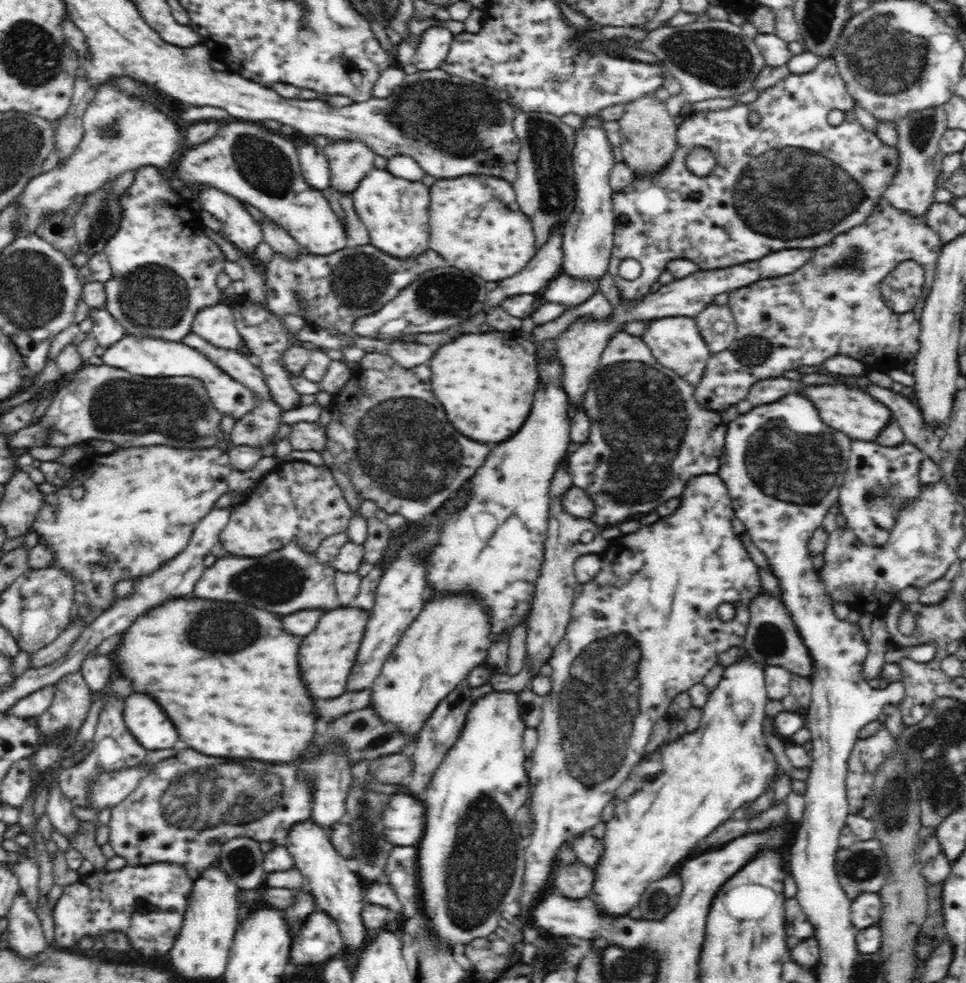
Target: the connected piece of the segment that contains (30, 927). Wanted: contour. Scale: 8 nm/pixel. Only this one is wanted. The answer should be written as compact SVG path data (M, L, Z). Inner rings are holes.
M21 889L16 892L7 912L8 948L22 958L34 958L46 950L39 916L32 911Z

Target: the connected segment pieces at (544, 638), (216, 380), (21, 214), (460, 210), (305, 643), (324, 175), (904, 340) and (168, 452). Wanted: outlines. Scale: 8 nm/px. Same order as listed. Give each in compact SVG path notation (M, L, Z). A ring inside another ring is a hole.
M564 456L556 468L556 474L550 480L549 518L544 561L539 578L536 580L534 599L527 620L525 664L532 667L532 679L541 674L539 671L542 664L550 660L554 646L562 640L570 622L574 598L580 584L574 575L576 560L579 556L586 554L602 555L610 542L602 537L600 527L591 524L589 520L580 520L565 511L562 506L562 497L572 486L572 479L567 473L567 457Z
M125 334L118 343L106 348L101 358L103 364L120 368L138 376L192 377L198 379L204 383L212 406L216 407L222 416L230 415L238 420L257 405L257 398L253 392L234 380L234 377L226 374L198 349L183 342L170 342L156 337L134 337L134 334Z
M106 83L98 89L96 98L86 108L85 116L82 118L84 135L82 142L74 148L74 154L66 162L58 162L57 167L47 173L40 173L28 180L25 190L18 196L16 204L18 209L18 224L16 229L23 234L34 232L35 228L50 213L60 212L69 208L78 197L94 194L108 181L116 180L123 172L136 171L141 166L152 164L160 169L162 174L168 174L168 168L174 162L174 156L178 152L180 142L180 128L170 114L162 112L159 107L153 106L144 100L134 96L127 96L119 86Z
M460 176L454 180L438 180L430 187L429 240L430 249L446 260L448 266L458 270L470 270L486 282L500 282L518 274L534 256L532 224L518 208L514 188L502 178L494 176Z
M351 606L328 611L320 618L316 630L302 640L298 660L302 668L302 680L312 698L334 698L347 692L350 672L357 661L368 617L368 611Z
M314 143L297 147L299 163L304 180L314 190L328 193L331 187L330 167L324 150L316 148Z
M882 201L860 226L838 234L829 243L817 247L812 258L797 271L784 276L764 278L732 291L727 305L736 321L736 340L730 344L730 348L713 354L706 361L704 374L695 384L698 404L706 410L721 413L730 408L730 404L737 405L746 400L750 386L754 386L756 380L778 378L784 376L784 370L796 370L800 366L818 366L838 354L870 364L882 372L889 372L892 368L904 369L907 362L918 356L921 310L934 282L941 246L940 237L929 227L924 217L916 218L909 212L896 210ZM906 260L915 260L922 265L926 286L918 300L919 305L910 312L896 314L882 300L880 282L900 262Z
M142 446L140 448L126 448L126 450L116 450L112 454L101 455L93 454L82 458L74 466L72 478L66 486L59 487L57 491L51 494L45 494L43 504L40 507L35 521L31 528L34 529L40 540L38 544L46 545L54 553L54 564L52 567L70 573L75 580L75 591L73 601L80 606L88 606L92 610L109 610L117 600L114 584L120 580L134 580L134 578L146 577L162 569L165 563L176 559L190 543L191 535L194 528L206 513L214 507L214 502L228 492L228 480L230 473L233 471L232 463L229 459L228 451L222 451L218 448L200 448L200 450L190 450L189 448L172 448L171 446Z

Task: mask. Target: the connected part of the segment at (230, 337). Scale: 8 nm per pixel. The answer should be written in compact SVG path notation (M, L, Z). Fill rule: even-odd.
M224 302L202 308L192 322L192 333L202 337L212 346L246 352L242 336L234 322L234 309Z

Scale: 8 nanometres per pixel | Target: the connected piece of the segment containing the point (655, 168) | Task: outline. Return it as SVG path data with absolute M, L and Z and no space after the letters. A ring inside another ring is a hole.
M652 93L636 101L624 104L622 119L619 121L621 134L621 152L623 161L633 173L648 176L660 172L674 156L676 150L677 126L664 102L660 102Z

